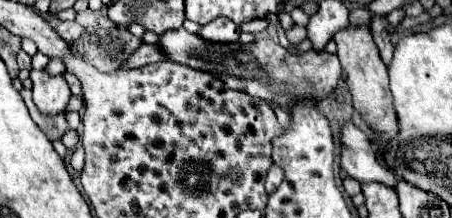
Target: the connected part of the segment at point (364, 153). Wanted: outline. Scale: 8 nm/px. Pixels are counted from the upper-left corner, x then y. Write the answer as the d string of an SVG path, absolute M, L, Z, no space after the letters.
M351 121L345 123L343 127L341 143L343 143L341 167L351 179L359 181L361 185L373 183L373 181L389 185L389 187L397 185L397 179L393 179L393 175L389 175L389 171L381 167L377 159L377 151L371 139L367 137L367 133L357 129Z

